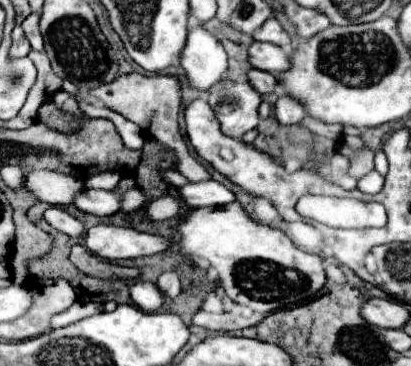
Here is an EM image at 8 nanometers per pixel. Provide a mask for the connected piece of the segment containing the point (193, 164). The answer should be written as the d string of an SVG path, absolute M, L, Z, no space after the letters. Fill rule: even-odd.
M134 71L128 75L118 75L112 83L106 83L106 85L92 89L90 95L100 99L106 107L124 115L126 119L138 123L146 135L150 135L150 131L154 131L156 139L176 153L176 159L178 159L176 169L182 175L186 175L190 181L196 183L196 181L212 179L212 175L188 153L188 147L186 147L184 137L180 133L178 113L180 113L182 93L180 93L180 81L176 77L172 77L172 75L140 75Z

